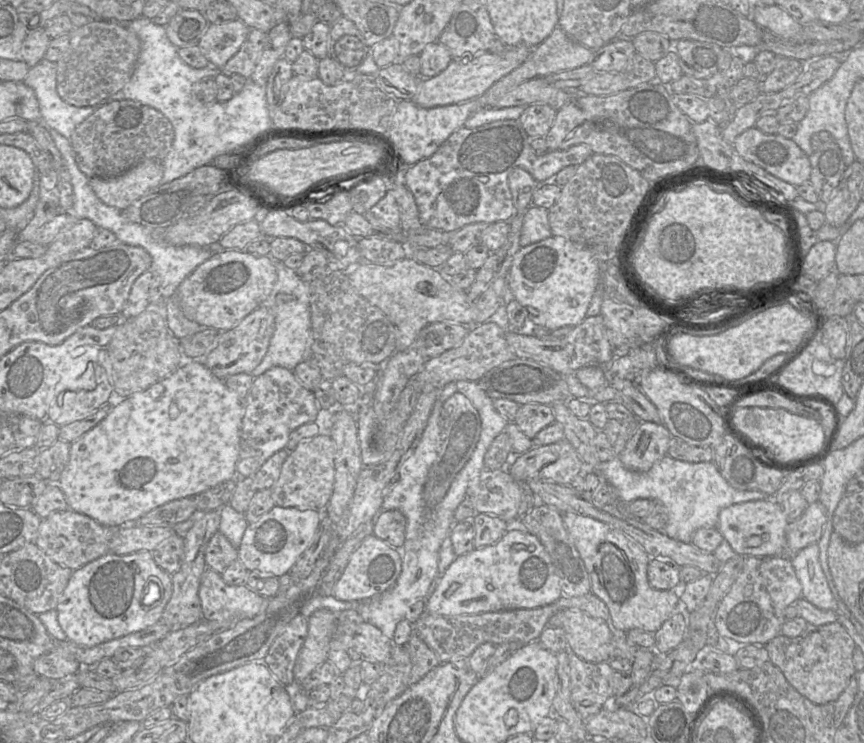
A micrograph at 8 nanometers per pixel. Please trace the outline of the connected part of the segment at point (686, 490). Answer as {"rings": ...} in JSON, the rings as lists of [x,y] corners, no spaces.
{"rings":[[[665,455],[647,471],[632,471],[624,467],[618,456],[610,461],[600,462],[597,468],[586,468],[600,475],[623,503],[636,499],[650,499],[662,503],[667,509],[668,519],[664,534],[672,539],[690,543],[699,528],[715,528],[722,509],[734,504],[771,498],[761,491],[734,489],[719,473],[713,462],[689,463]]]}

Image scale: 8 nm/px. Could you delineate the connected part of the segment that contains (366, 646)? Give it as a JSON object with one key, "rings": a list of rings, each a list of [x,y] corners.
{"rings":[[[366,621],[359,624],[353,637],[353,646],[362,654],[363,659],[385,664],[394,643],[384,636],[380,629]]]}

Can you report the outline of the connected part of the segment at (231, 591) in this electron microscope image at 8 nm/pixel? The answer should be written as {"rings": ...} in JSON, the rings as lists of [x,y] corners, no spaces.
{"rings":[[[206,568],[199,588],[199,597],[202,605],[203,619],[220,623],[220,630],[233,627],[245,618],[252,618],[263,611],[269,598],[264,597],[246,585],[228,585],[224,582],[221,574]]]}

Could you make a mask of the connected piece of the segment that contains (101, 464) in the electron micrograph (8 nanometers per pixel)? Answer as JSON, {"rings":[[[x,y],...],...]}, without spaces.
{"rings":[[[193,362],[182,368],[178,368],[148,389],[134,393],[124,399],[94,428],[70,443],[70,458],[58,483],[64,492],[69,509],[83,513],[102,525],[126,526],[136,524],[138,518],[170,501],[188,496],[196,496],[218,484],[236,478],[240,430],[245,412],[246,398],[240,397],[235,391],[229,389],[224,380],[216,377],[203,363]]]}

